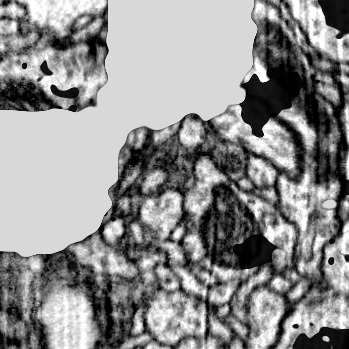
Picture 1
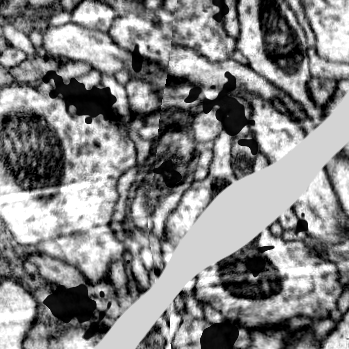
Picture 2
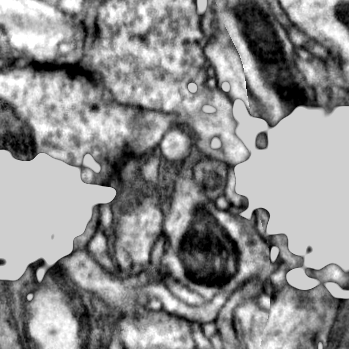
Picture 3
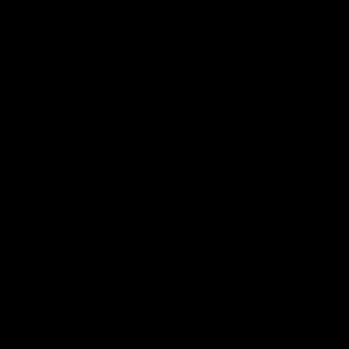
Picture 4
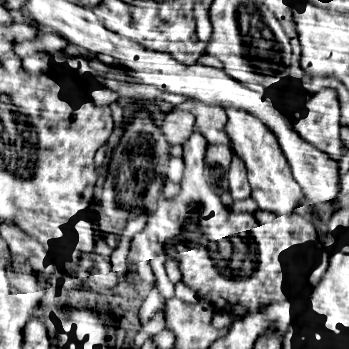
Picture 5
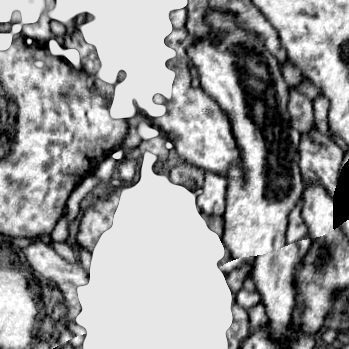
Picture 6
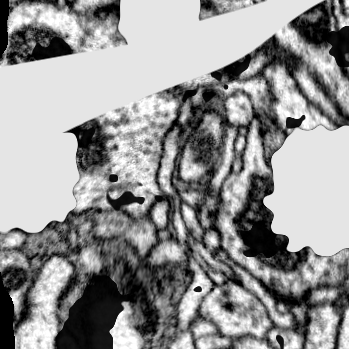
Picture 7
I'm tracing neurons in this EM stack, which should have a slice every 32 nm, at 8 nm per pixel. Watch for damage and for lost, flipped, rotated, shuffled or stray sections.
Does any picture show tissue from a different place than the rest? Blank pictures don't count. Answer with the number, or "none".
none

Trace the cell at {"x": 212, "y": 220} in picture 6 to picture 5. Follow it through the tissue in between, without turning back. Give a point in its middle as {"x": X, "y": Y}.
{"x": 250, "y": 205}

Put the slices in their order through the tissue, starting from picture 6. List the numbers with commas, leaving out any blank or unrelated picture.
6, 3, 1, 7, 2, 5

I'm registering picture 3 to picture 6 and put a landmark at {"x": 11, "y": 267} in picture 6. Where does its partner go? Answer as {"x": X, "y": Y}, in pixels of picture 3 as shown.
{"x": 53, "y": 283}

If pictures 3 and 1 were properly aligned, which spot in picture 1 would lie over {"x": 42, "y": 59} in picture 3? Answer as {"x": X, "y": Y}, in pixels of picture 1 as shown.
{"x": 64, "y": 35}

